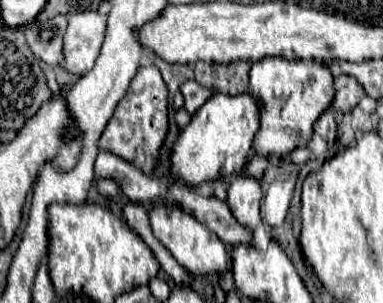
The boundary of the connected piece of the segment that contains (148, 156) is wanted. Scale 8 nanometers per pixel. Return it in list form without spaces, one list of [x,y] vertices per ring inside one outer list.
[[[144,66],[138,68],[126,96],[118,102],[114,116],[110,118],[102,138],[100,138],[100,148],[114,152],[146,174],[150,174],[152,166],[158,160],[158,148],[166,136],[166,126],[168,126],[168,92],[166,84],[162,82],[160,70],[156,66]]]

